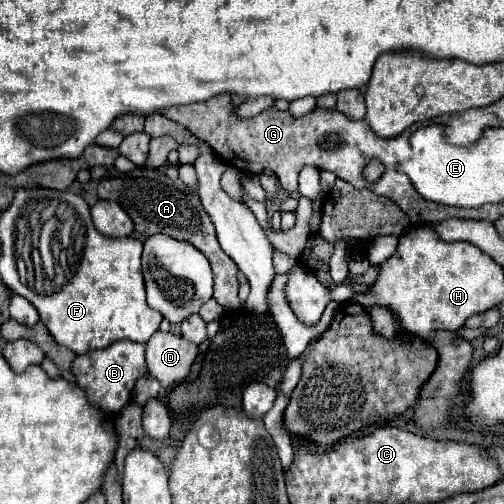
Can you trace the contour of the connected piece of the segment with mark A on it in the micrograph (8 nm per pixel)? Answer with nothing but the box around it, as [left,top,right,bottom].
[97,178,241,308]

